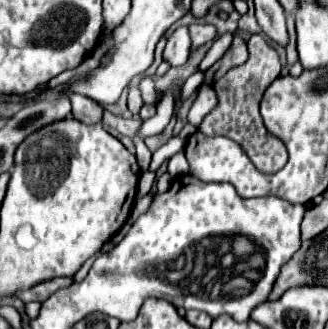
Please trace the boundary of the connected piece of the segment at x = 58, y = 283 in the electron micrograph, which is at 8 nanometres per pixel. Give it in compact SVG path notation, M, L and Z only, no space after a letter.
M53 278L53 280L49 280L49 282L43 282L43 284L33 286L33 288L27 290L27 292L19 292L17 296L19 296L25 304L31 302L31 300L43 302L49 294L53 294L53 292L65 288L65 286L71 286L71 284L73 284L73 278Z

